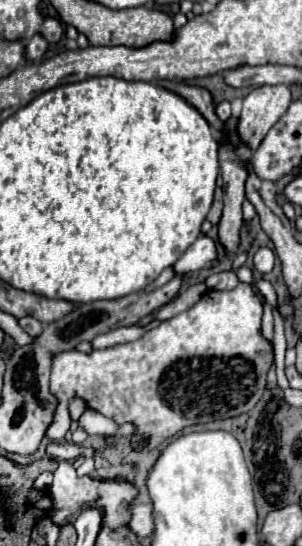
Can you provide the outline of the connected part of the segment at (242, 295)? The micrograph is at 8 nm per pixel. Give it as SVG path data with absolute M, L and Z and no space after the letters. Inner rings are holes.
M238 284L228 292L206 292L196 306L160 322L156 328L144 332L138 340L116 344L104 350L92 350L88 354L70 350L60 352L52 360L52 380L50 390L58 398L58 414L54 416L54 426L48 430L50 440L64 440L70 428L68 400L80 396L88 408L114 418L116 422L134 422L136 438L148 436L150 442L144 450L156 448L162 440L174 436L184 426L204 424L214 420L226 420L250 412L264 394L266 376L274 362L274 348L260 332L262 320L262 300L254 292L252 284Z

